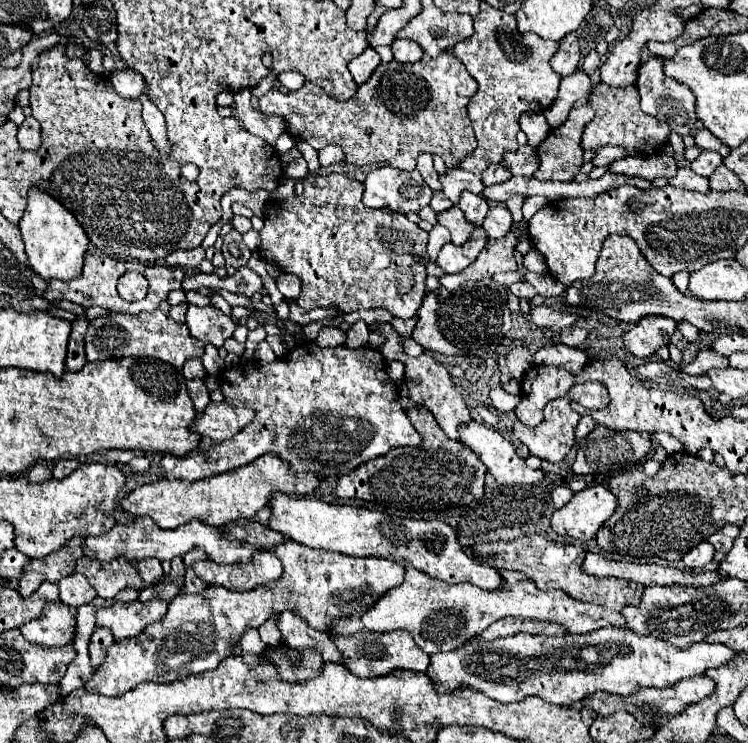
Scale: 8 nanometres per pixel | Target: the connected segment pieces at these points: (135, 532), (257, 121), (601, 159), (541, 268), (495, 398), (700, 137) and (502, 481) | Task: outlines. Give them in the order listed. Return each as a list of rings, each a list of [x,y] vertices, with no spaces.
[[[139,517],[131,525],[115,525],[111,531],[107,531],[99,537],[87,537],[87,541],[83,545],[83,553],[87,557],[99,559],[99,561],[111,561],[119,555],[123,555],[131,561],[133,559],[147,559],[147,557],[155,557],[159,561],[171,561],[177,555],[185,555],[193,547],[205,549],[207,557],[215,563],[247,563],[247,561],[251,561],[251,555],[255,551],[259,551],[255,545],[249,545],[249,543],[227,541],[219,527],[209,527],[209,525],[203,525],[199,521],[191,521],[183,527],[173,529],[173,531],[163,531],[149,517]]]
[[[250,89],[233,93],[235,117],[243,123],[243,127],[249,133],[253,133],[253,135],[261,137],[263,141],[275,145],[277,137],[285,133],[285,123],[279,117],[267,117],[261,111],[253,111],[250,103],[251,96]]]
[[[601,147],[593,159],[593,165],[595,167],[611,165],[615,159],[621,159],[621,157],[627,157],[627,151],[623,151],[621,147]]]
[[[531,247],[531,251],[523,257],[523,267],[527,271],[537,271],[537,273],[547,273],[547,265],[543,255],[539,255],[539,251],[535,251],[535,247]]]
[[[493,387],[491,393],[489,393],[489,399],[491,399],[491,407],[495,407],[497,413],[507,413],[507,411],[513,411],[519,403],[519,395],[509,395],[505,393],[501,387]]]
[[[699,127],[699,129],[697,129],[697,133],[695,133],[695,145],[699,145],[701,149],[717,151],[721,157],[727,157],[729,151],[731,151],[723,141],[715,139],[715,135],[711,135],[705,127]]]
[[[471,421],[471,423],[463,425],[463,427],[459,427],[459,433],[461,433],[461,443],[471,447],[477,453],[477,457],[487,465],[487,471],[495,477],[495,481],[499,485],[507,485],[507,487],[513,487],[513,485],[537,485],[537,483],[543,481],[545,473],[541,469],[537,469],[537,471],[529,469],[525,465],[525,461],[517,455],[515,447],[501,433],[485,427],[485,425],[477,423],[477,421]]]

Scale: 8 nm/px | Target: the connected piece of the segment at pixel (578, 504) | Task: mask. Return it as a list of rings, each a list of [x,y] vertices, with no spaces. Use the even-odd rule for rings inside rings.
[[[591,485],[573,495],[573,499],[557,509],[551,517],[551,529],[561,537],[589,541],[597,529],[613,515],[617,503],[607,485]]]

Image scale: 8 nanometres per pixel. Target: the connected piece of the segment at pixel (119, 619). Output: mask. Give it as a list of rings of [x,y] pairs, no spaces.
[[[159,597],[147,603],[141,601],[113,603],[111,607],[97,611],[97,625],[109,627],[115,643],[121,643],[123,639],[137,637],[149,623],[163,619],[165,613],[167,613],[167,601]]]

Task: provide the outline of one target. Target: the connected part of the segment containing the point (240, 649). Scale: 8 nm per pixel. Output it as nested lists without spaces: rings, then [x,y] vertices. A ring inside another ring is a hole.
[[[247,629],[245,635],[241,637],[239,645],[235,647],[235,655],[245,655],[245,653],[255,653],[255,655],[259,655],[259,653],[263,651],[263,647],[265,647],[265,643],[261,641],[257,629]]]

